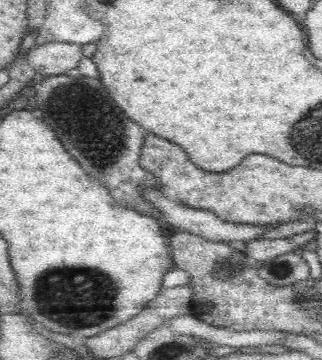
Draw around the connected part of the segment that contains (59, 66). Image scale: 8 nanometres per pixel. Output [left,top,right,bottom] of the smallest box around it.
[28,41,83,77]

